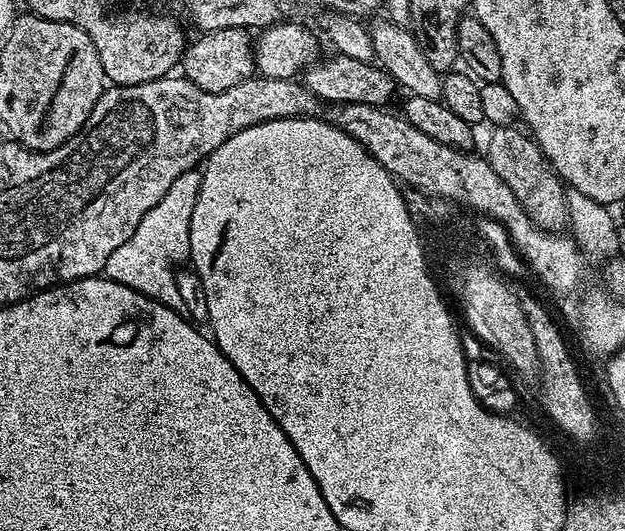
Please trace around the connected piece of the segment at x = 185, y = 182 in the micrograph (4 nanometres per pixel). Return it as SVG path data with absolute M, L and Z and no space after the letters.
M195 170L180 174L168 194L140 218L140 226L136 226L136 234L124 242L108 258L105 277L112 282L120 282L148 299L168 306L173 312L185 313L183 299L176 286L176 266L185 261L190 254L190 227L192 226L192 210L196 210L196 198L200 195L201 171Z

